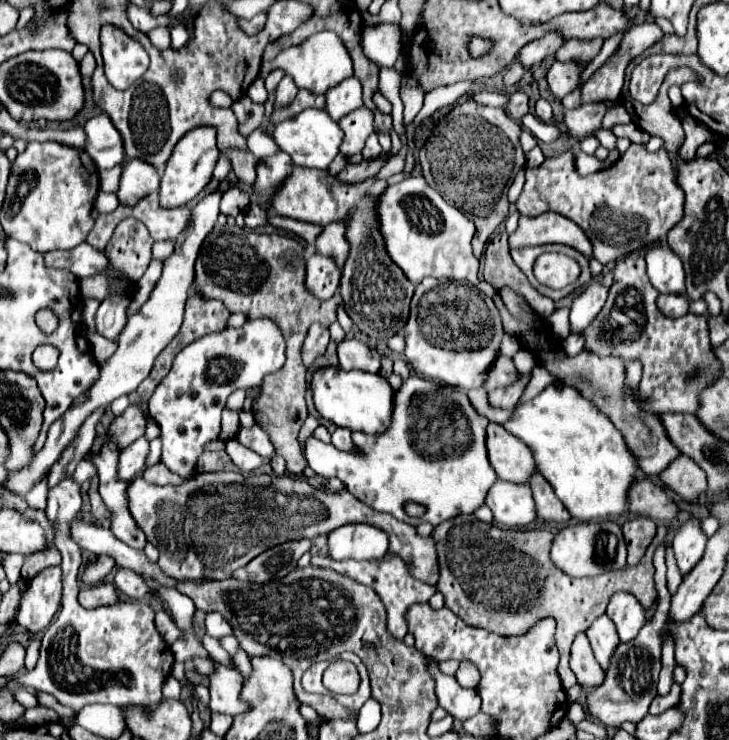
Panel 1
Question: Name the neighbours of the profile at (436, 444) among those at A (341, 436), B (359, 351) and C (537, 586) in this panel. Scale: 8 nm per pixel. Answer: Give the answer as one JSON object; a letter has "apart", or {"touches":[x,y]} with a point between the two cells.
{"A":{"touches":[345,449]},"B":"apart","C":{"touches":[460,515]}}

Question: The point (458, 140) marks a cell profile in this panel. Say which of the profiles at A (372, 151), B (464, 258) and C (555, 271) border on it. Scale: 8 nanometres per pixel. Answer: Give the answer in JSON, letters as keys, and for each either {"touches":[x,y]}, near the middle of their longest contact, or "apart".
{"A":"apart","B":{"touches":[455,208]},"C":"apart"}

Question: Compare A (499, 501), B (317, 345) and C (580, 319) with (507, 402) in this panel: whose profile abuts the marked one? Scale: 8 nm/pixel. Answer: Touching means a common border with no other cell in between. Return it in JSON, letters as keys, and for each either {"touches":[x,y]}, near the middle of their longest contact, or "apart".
{"A":"apart","B":"apart","C":"apart"}

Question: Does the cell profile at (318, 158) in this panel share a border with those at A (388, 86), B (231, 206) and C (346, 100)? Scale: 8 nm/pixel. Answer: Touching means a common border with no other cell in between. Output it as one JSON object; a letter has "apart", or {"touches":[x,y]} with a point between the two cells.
{"A":"apart","B":"apart","C":{"touches":[330,116]}}

